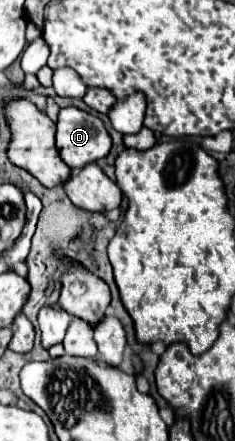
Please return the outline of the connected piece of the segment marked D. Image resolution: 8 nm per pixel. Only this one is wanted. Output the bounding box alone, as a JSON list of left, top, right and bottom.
[56,107,112,169]

